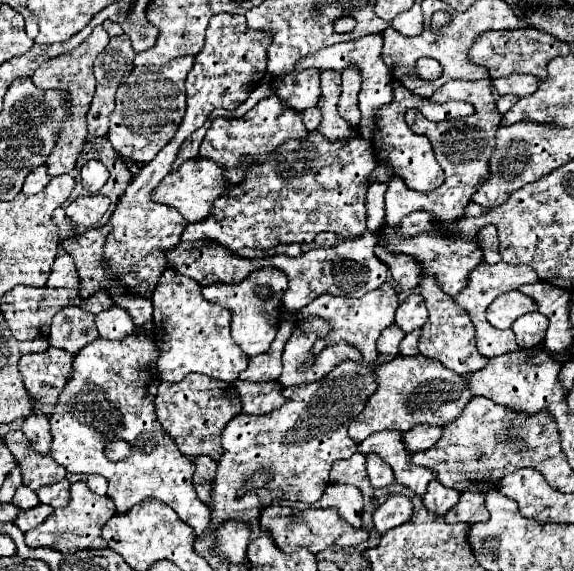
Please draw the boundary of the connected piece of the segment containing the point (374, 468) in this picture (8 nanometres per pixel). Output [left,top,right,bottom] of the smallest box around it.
[365,453,393,489]

